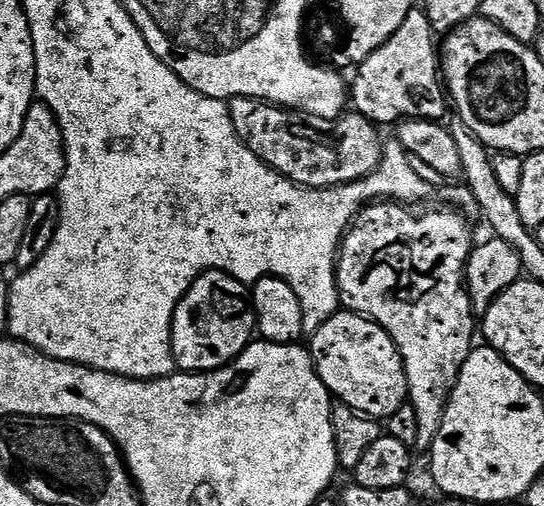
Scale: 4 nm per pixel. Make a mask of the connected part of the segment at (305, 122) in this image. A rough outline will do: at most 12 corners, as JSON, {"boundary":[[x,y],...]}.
{"boundary":[[227,100],[250,153],[300,187],[337,187],[380,165],[365,115],[323,119]]}

